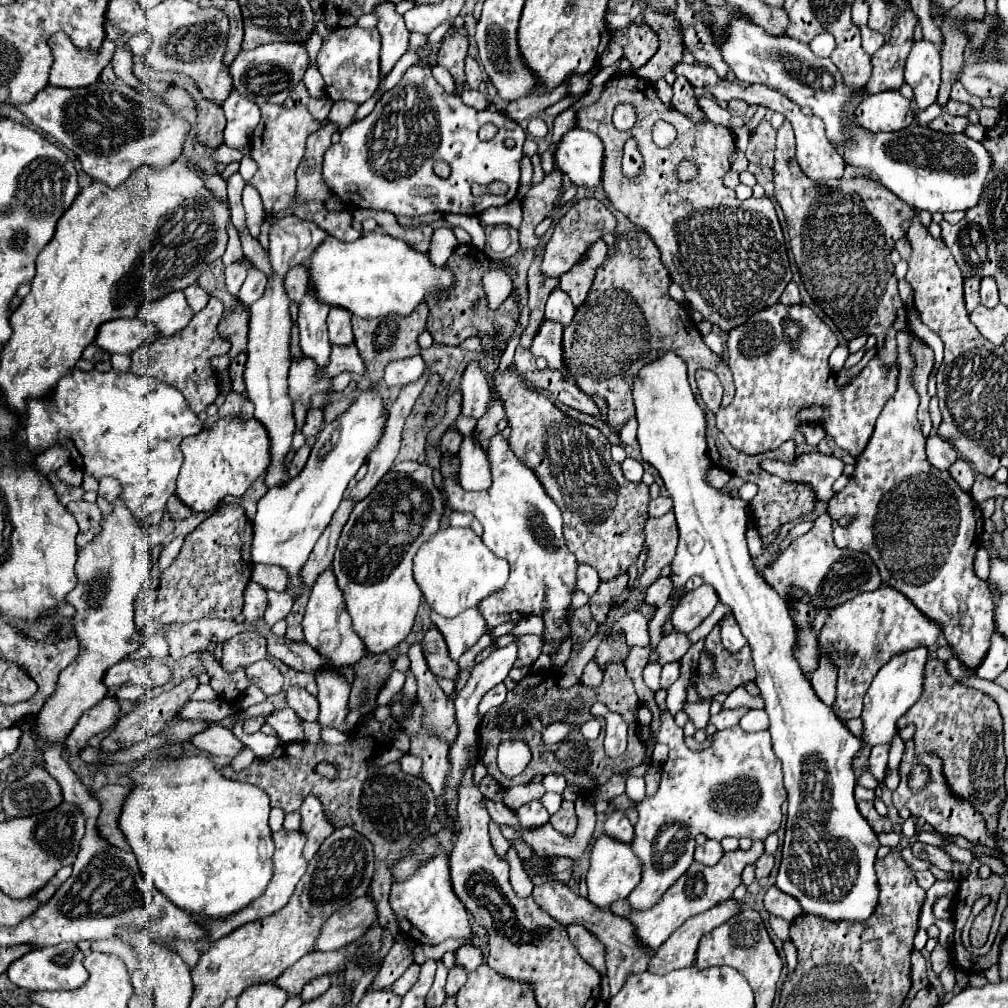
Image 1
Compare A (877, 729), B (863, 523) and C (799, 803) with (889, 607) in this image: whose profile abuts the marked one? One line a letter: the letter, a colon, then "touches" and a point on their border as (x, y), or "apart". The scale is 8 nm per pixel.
A: touches (880, 668)
B: touches (916, 606)
C: touches (837, 715)

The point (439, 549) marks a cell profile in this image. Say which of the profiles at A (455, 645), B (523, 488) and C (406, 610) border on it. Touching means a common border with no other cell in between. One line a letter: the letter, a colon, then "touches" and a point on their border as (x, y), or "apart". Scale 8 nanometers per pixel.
A: touches (455, 615)
B: touches (501, 558)
C: touches (413, 563)

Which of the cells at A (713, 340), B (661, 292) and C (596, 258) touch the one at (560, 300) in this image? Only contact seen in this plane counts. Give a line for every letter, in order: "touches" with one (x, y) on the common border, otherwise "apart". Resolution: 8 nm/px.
A: apart
B: touches (572, 317)
C: touches (567, 294)

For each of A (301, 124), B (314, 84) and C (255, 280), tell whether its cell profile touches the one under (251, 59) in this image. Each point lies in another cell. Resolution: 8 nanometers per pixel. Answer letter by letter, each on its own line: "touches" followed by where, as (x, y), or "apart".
A: touches (271, 104)
B: touches (305, 71)
C: apart

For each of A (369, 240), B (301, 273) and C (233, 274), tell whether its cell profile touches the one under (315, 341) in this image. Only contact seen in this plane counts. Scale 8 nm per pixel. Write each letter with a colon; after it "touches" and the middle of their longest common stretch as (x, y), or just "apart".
A: touches (317, 297)
B: touches (304, 294)
C: apart

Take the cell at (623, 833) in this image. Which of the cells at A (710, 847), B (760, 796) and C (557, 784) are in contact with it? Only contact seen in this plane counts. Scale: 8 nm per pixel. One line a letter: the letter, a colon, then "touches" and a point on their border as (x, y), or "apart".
A: apart
B: touches (633, 834)
C: apart

